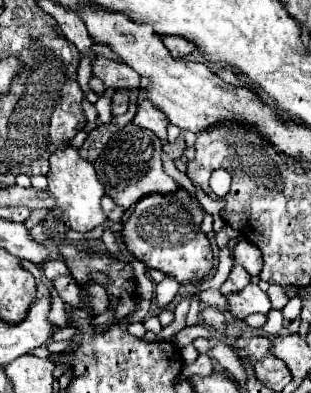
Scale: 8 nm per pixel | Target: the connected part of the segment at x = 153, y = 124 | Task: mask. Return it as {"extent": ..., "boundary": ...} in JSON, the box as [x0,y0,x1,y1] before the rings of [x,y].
{"extent":[134,99,168,143],"boundary":[[[144,99],[140,105],[138,105],[138,113],[134,117],[134,123],[138,127],[144,127],[144,129],[150,129],[152,133],[156,133],[164,143],[166,143],[166,127],[168,127],[168,117],[152,105],[152,101]]]}

